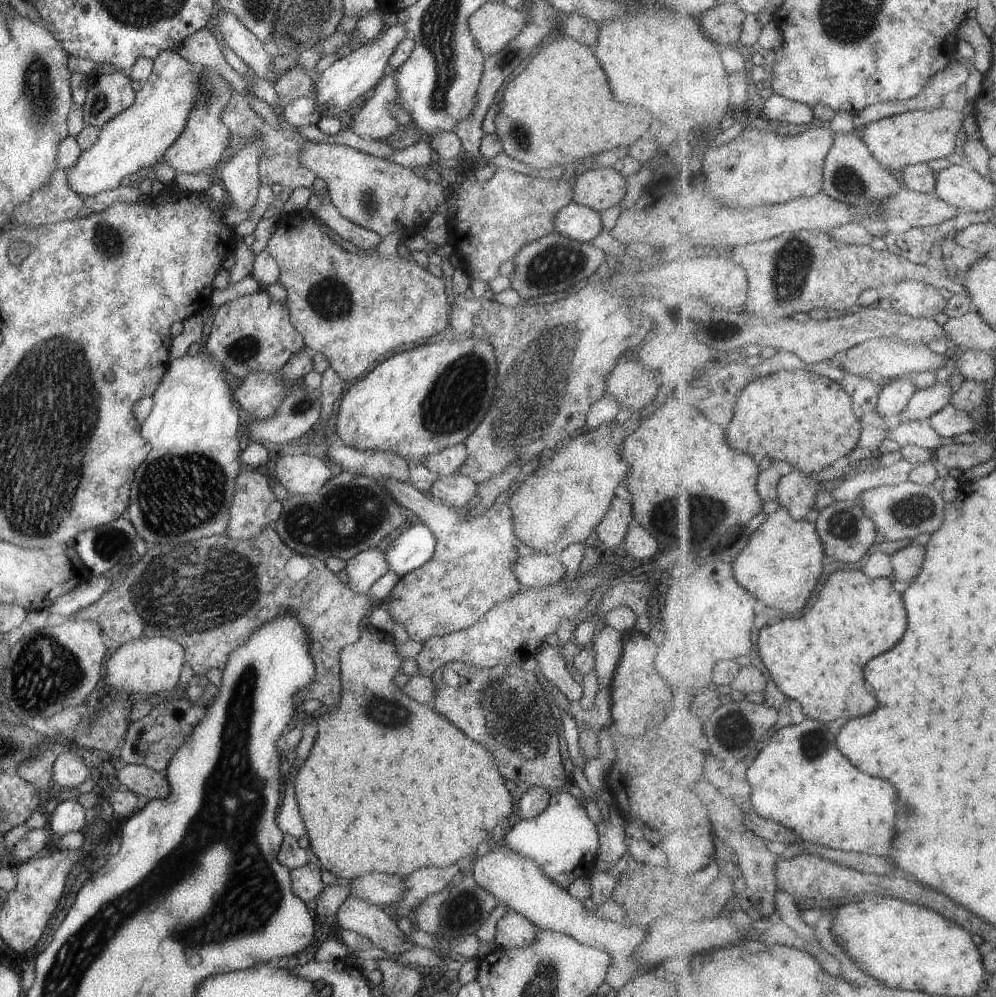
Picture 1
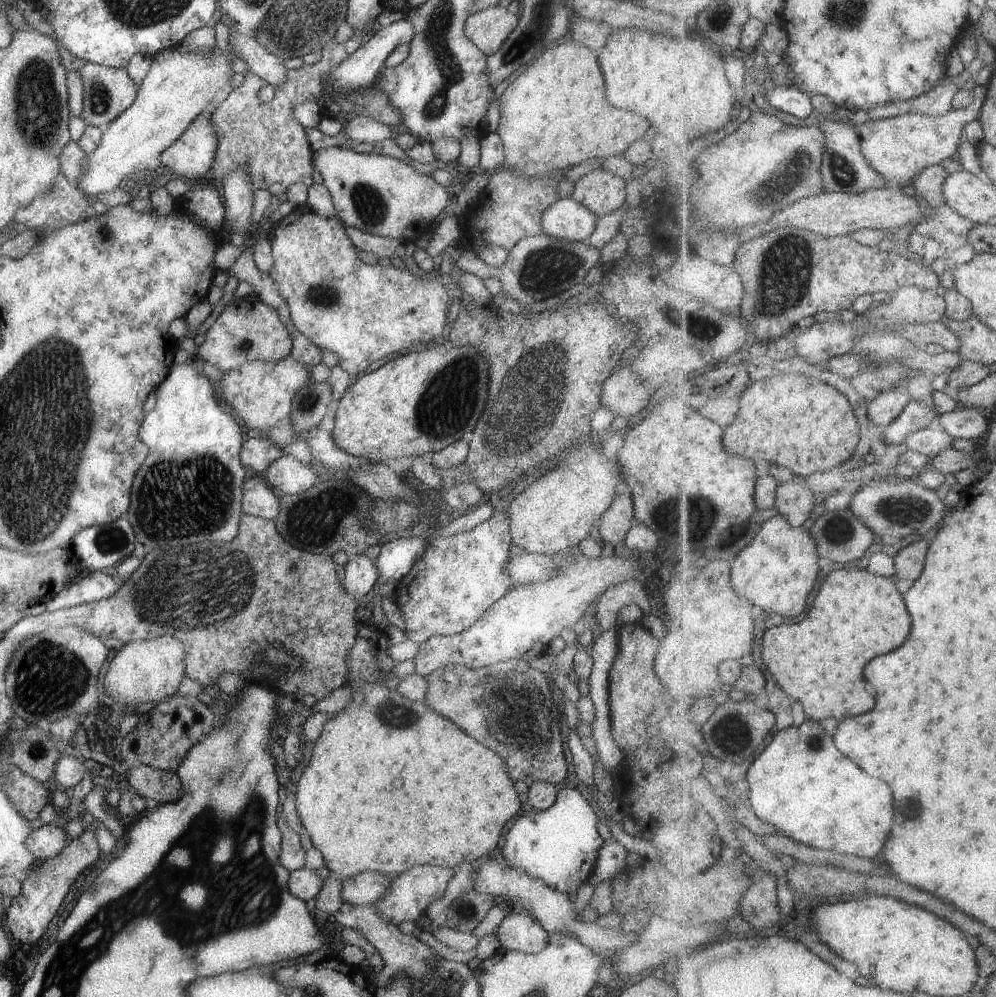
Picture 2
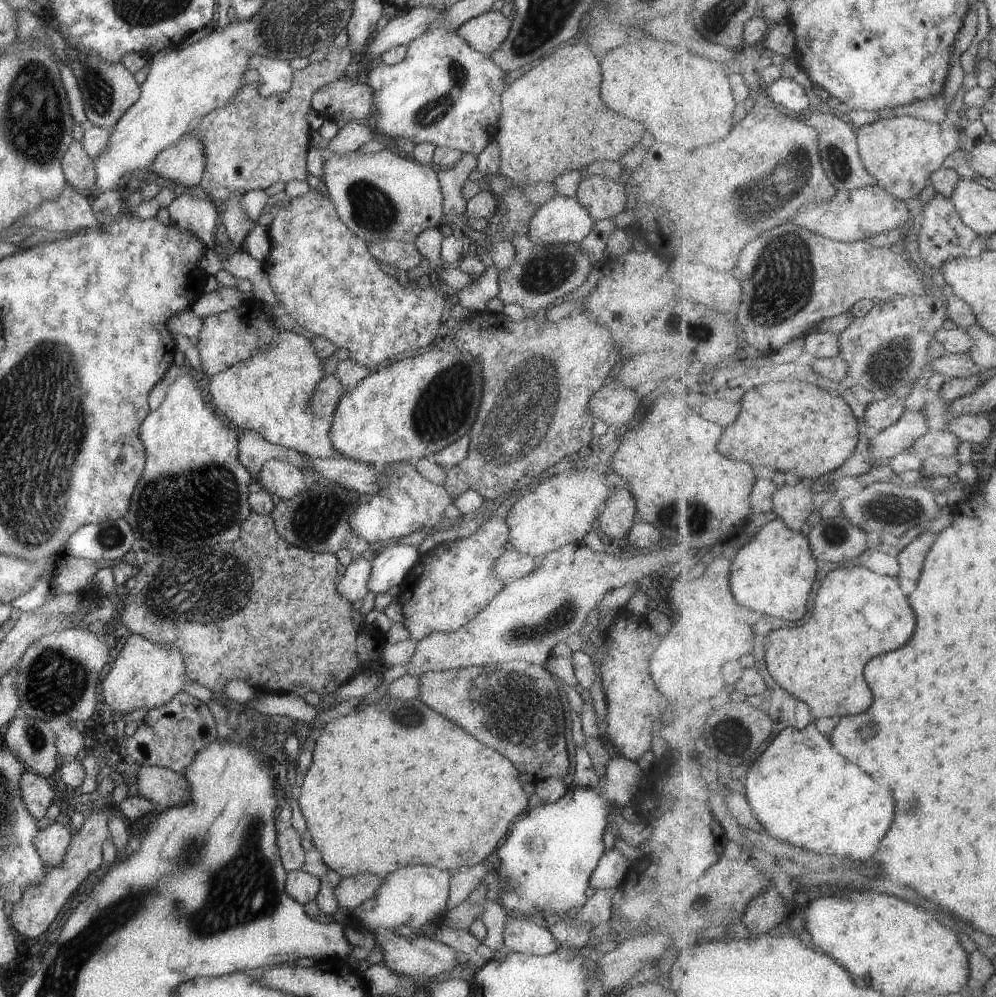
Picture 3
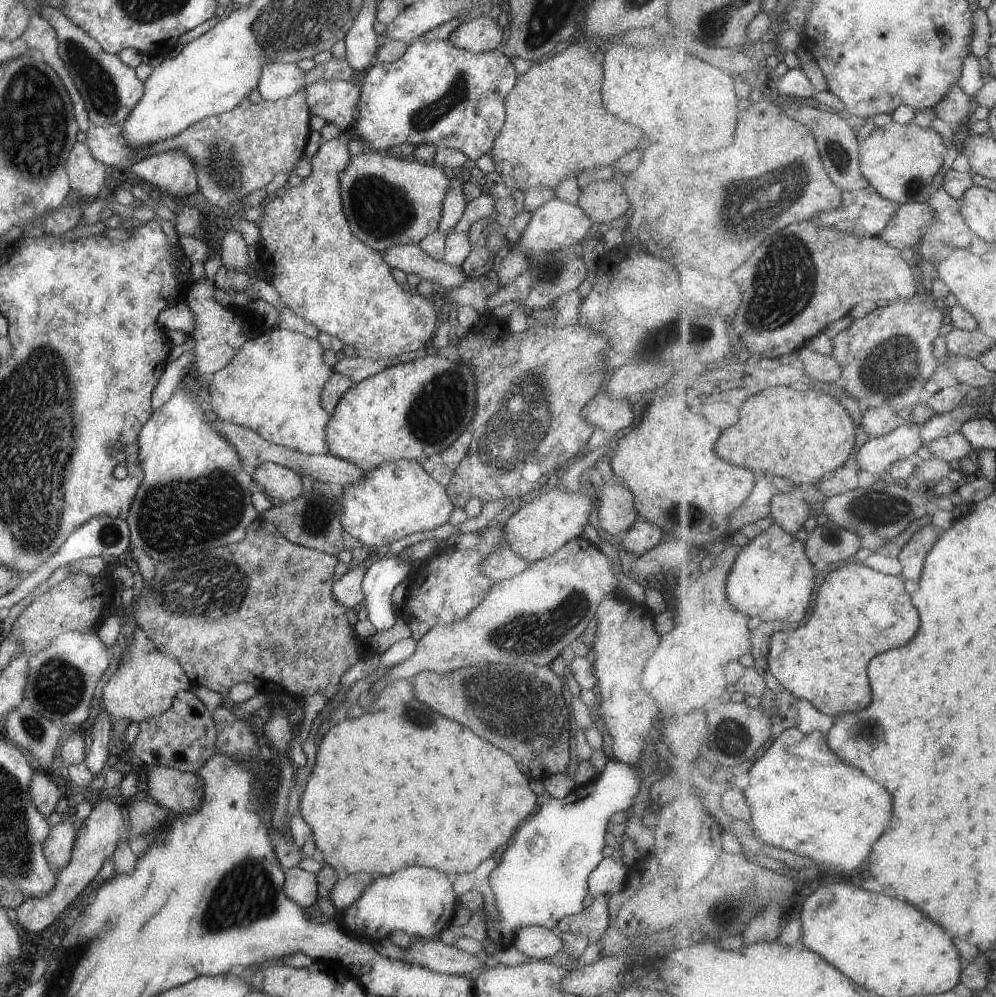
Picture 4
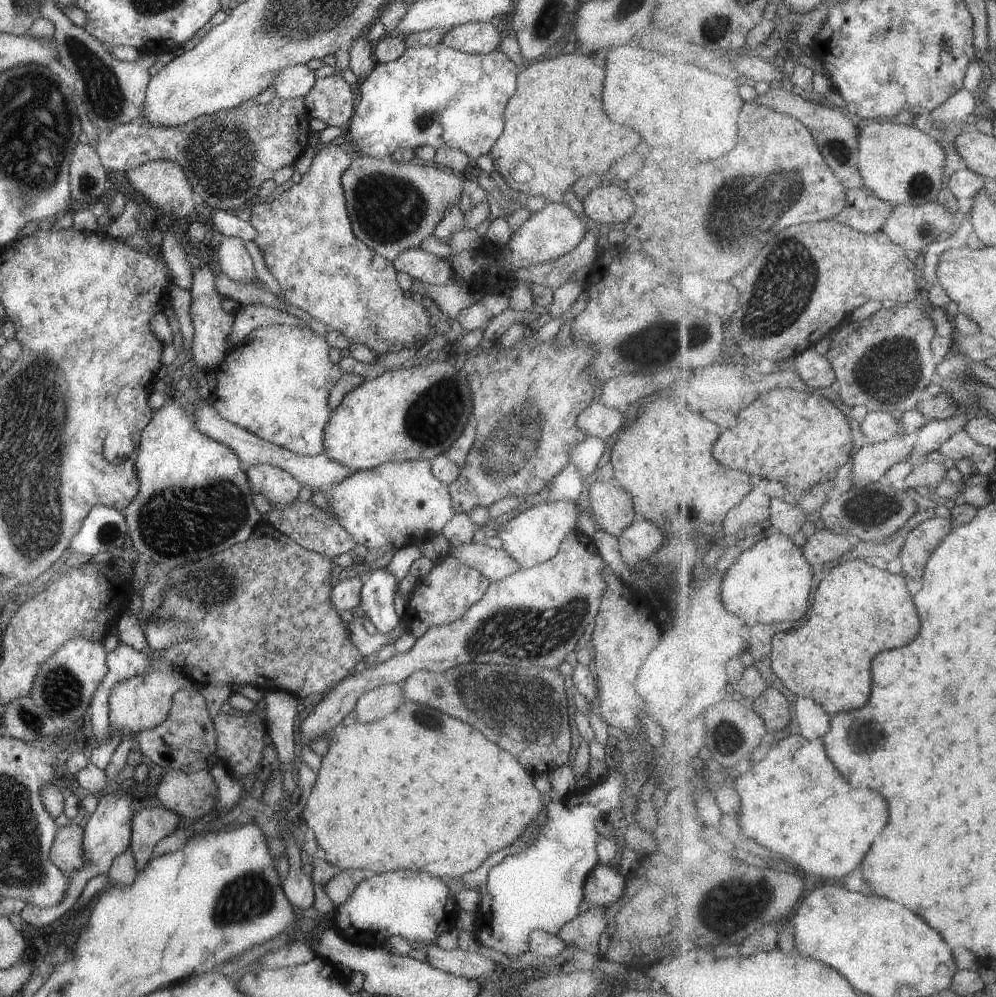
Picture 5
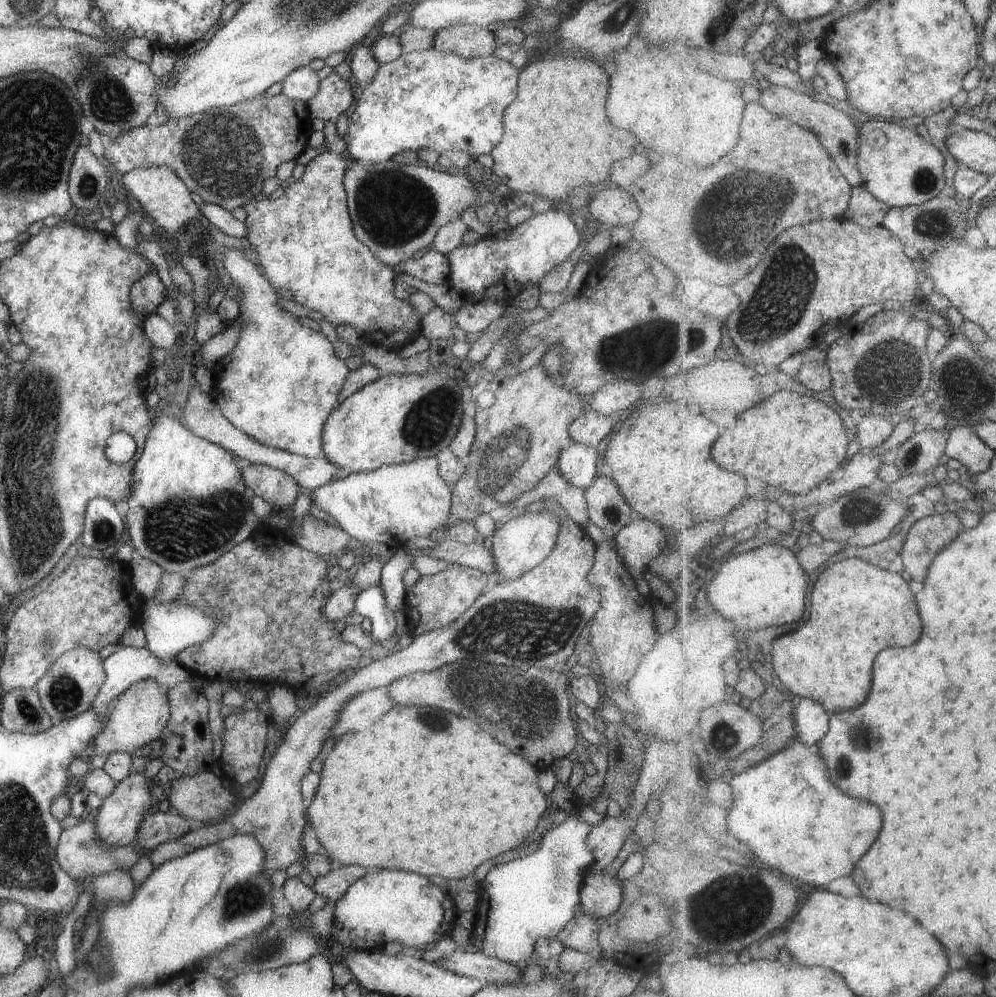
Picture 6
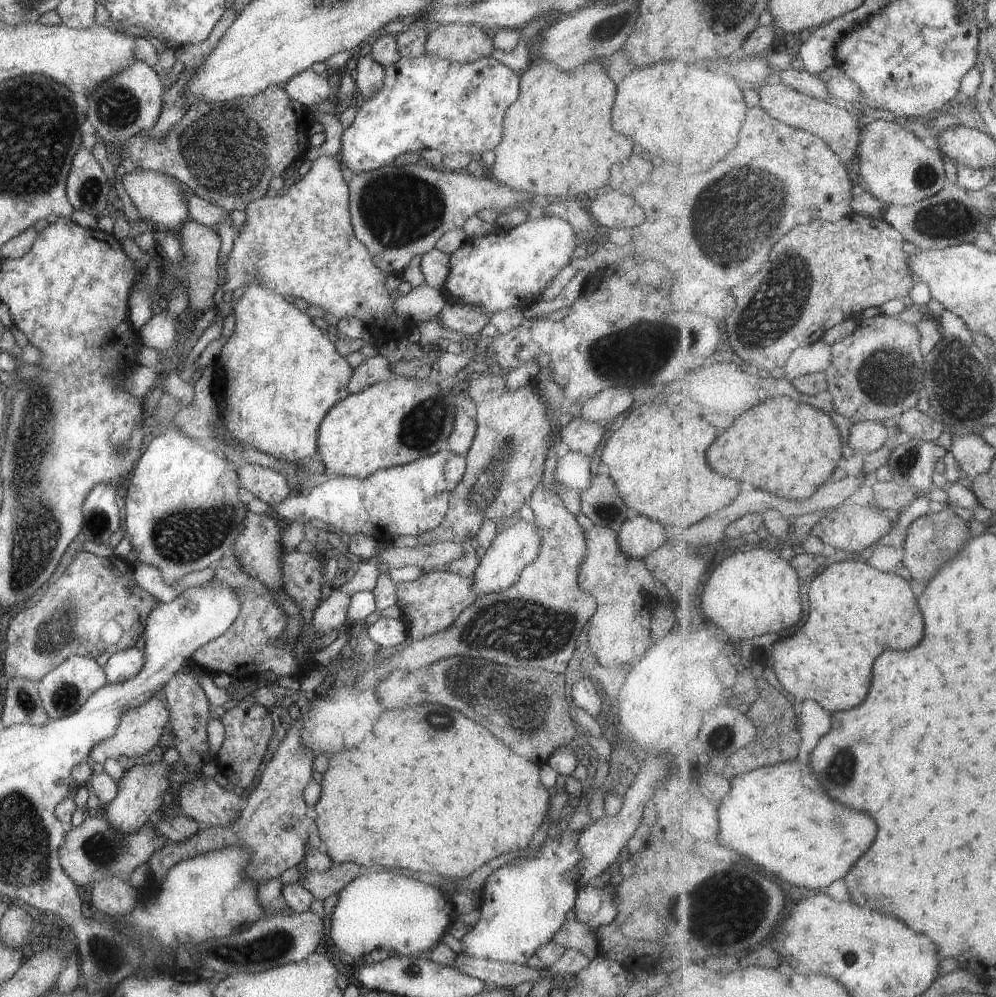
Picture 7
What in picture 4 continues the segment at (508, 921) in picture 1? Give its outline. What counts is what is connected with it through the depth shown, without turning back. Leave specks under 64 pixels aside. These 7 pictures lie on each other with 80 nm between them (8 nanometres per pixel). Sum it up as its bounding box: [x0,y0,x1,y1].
[509,926,563,959]

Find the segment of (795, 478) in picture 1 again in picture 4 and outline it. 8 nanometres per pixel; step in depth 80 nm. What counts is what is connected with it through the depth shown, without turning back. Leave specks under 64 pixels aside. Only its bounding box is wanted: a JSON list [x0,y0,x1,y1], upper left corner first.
[772,486,813,534]

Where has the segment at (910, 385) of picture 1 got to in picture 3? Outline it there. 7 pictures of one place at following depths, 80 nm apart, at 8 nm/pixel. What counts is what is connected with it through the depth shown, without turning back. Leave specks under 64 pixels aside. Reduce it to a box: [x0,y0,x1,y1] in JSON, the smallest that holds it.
[865,396,907,432]

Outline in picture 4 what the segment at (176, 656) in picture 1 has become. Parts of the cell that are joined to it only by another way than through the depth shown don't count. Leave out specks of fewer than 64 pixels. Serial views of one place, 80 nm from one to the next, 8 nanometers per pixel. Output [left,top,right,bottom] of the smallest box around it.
[101,626,192,724]

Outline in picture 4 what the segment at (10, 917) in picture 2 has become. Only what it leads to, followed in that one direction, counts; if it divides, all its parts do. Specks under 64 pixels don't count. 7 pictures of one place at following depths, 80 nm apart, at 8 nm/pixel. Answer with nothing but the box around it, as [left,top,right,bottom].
[14,798,127,932]

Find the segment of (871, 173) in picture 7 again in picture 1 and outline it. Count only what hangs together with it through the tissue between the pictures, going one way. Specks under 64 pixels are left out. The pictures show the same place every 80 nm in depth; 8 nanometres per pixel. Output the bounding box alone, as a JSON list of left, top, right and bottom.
[860,107,972,173]

